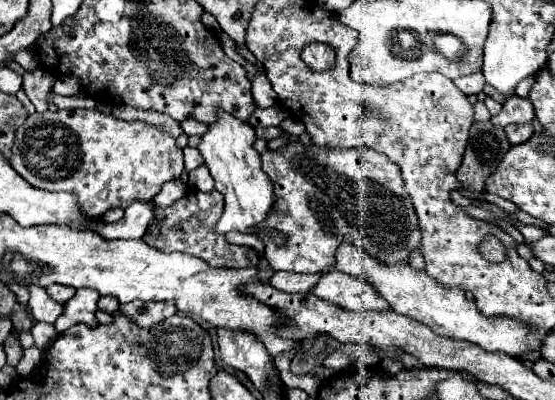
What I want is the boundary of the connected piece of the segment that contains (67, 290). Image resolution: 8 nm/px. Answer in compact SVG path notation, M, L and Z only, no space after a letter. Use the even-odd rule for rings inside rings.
M51 285L51 287L47 287L47 293L51 295L51 299L55 299L59 303L65 303L67 299L71 299L75 295L75 289L73 287L63 287L63 285Z

